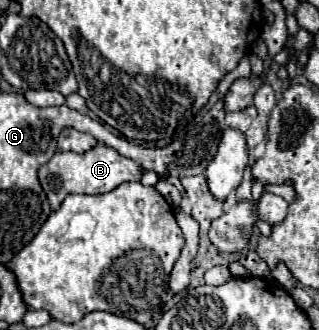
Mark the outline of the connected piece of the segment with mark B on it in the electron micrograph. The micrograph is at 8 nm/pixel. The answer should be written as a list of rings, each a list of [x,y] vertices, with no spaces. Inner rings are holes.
[[[97,144],[85,154],[55,152],[55,156],[39,168],[39,182],[43,186],[43,192],[47,194],[51,210],[57,210],[67,194],[105,194],[115,190],[123,182],[137,182],[137,180],[141,180],[137,162],[121,156],[117,150],[107,148],[105,144]]]

